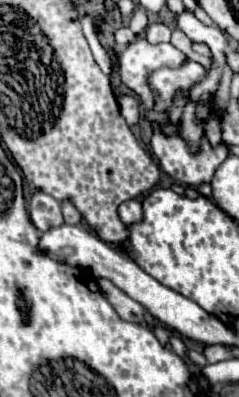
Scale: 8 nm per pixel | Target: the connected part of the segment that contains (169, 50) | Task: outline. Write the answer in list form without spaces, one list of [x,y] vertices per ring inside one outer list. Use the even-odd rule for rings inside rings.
[[[145,38],[135,40],[123,52],[123,58],[119,60],[119,76],[123,76],[123,84],[141,98],[147,108],[149,120],[161,120],[163,116],[153,112],[153,94],[147,86],[147,74],[161,66],[179,66],[183,60],[185,54],[179,52],[173,44],[153,46]]]

